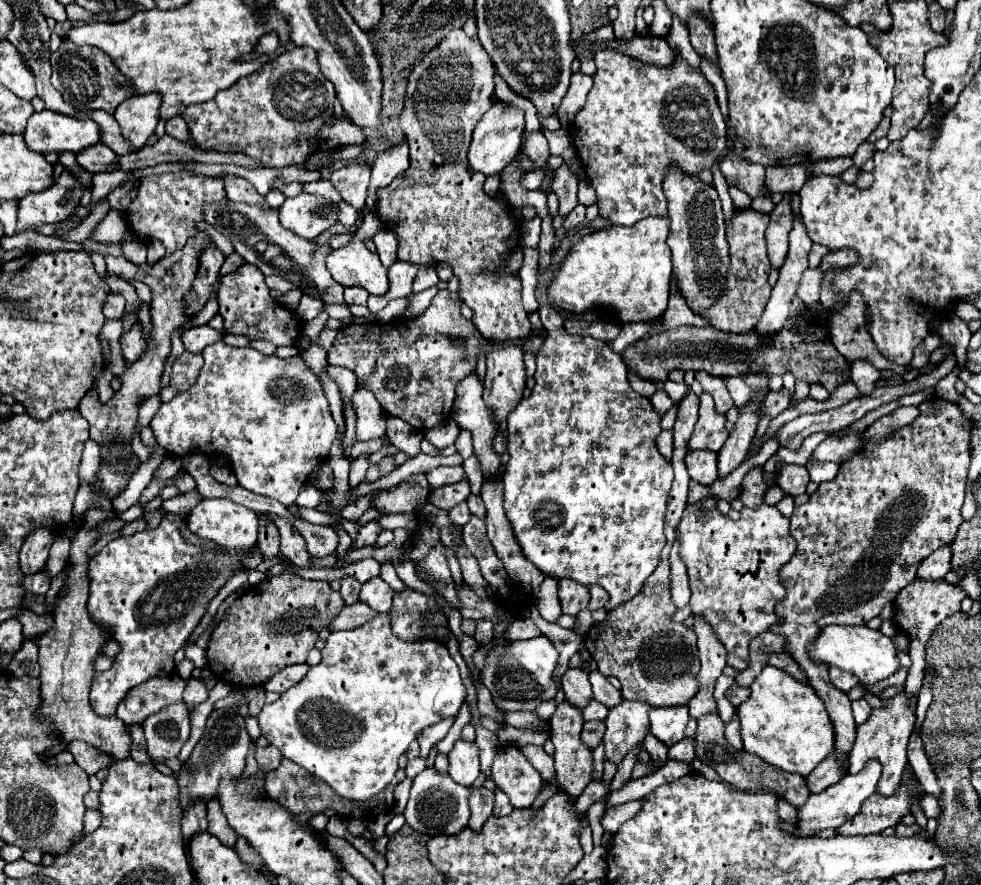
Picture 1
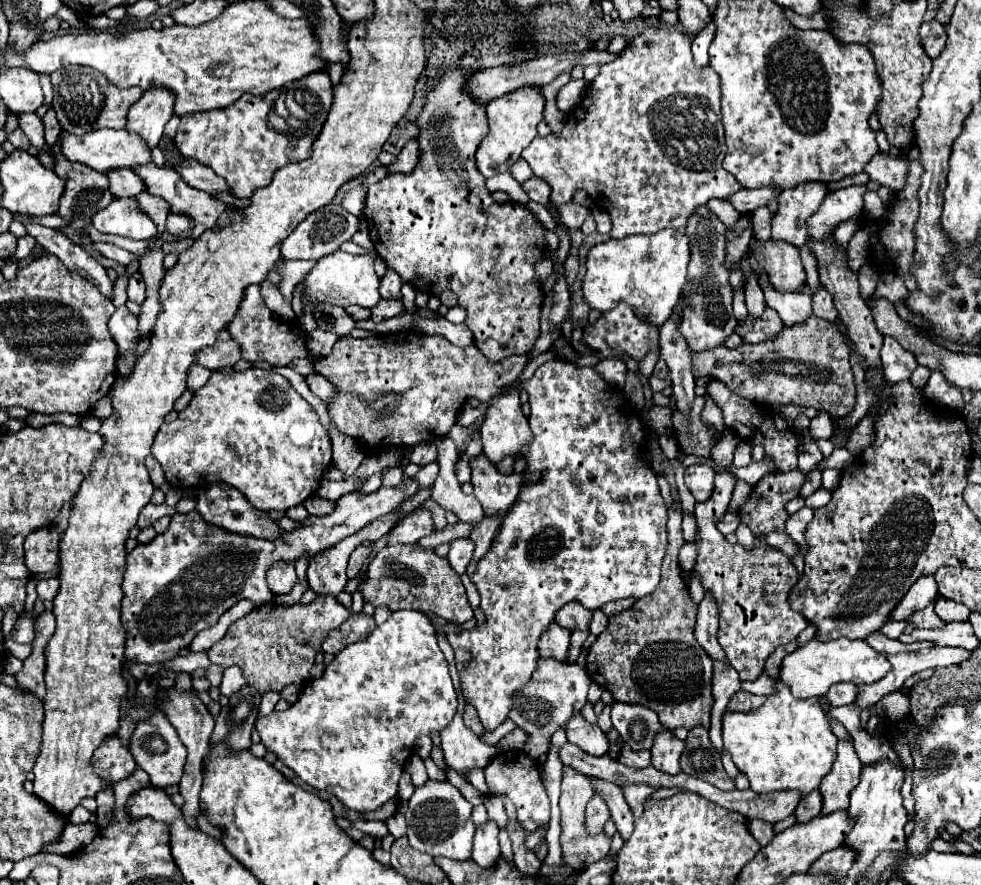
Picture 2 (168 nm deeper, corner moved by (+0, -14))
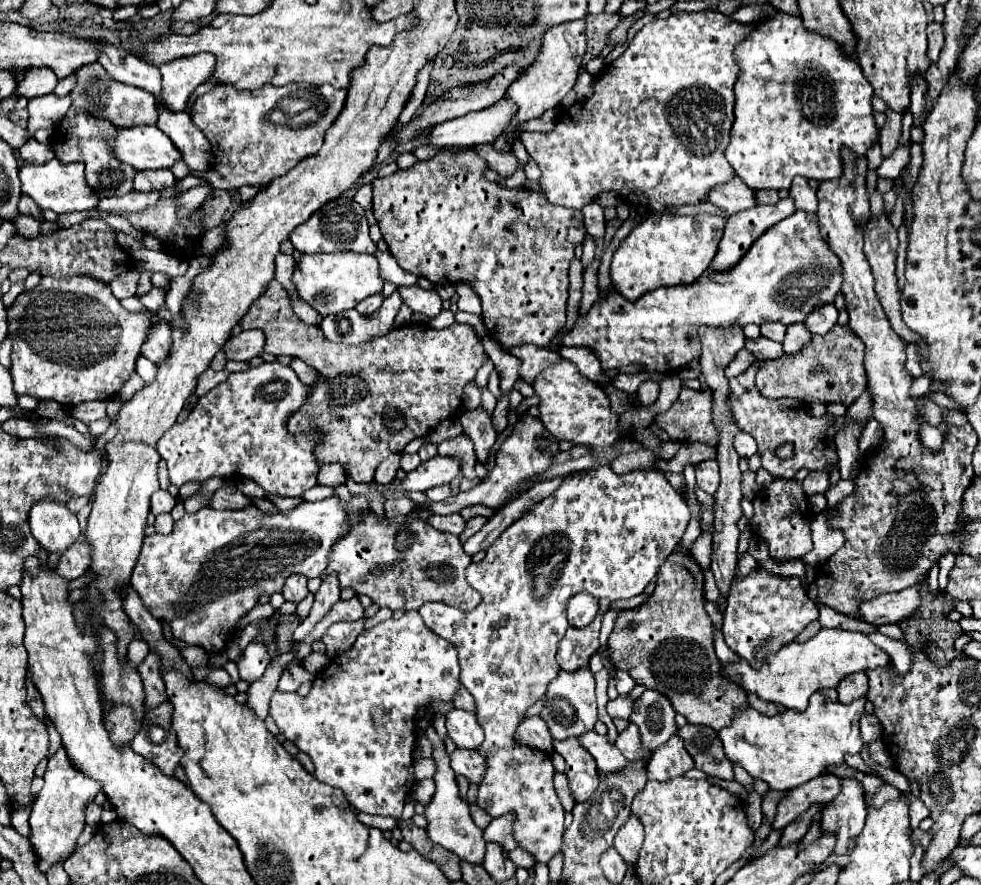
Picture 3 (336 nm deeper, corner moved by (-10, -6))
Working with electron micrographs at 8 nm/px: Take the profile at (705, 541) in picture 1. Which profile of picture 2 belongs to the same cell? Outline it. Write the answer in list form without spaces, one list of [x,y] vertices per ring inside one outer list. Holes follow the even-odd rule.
[[[716,474],[716,488],[712,498],[696,504],[698,528],[694,544],[698,548],[698,562],[694,570],[702,576],[704,588],[708,588],[718,602],[718,642],[726,654],[728,664],[736,668],[740,680],[756,680],[764,672],[766,658],[780,644],[794,640],[808,626],[808,622],[788,604],[788,594],[798,582],[798,572],[792,560],[782,552],[766,546],[766,542],[758,538],[752,552],[744,550],[740,544],[728,544],[716,528],[716,520],[728,510],[734,484],[736,480],[732,474]]]

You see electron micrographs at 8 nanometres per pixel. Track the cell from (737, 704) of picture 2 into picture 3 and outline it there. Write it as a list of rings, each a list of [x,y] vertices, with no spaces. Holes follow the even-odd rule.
[[[748,694],[748,704],[752,706],[752,708],[756,708],[758,712],[762,712],[762,714],[766,714],[766,716],[774,716],[774,714],[778,714],[778,712],[782,712],[784,710],[784,706],[780,706],[780,704],[770,704],[770,702],[764,702],[762,698],[756,698],[756,694]]]

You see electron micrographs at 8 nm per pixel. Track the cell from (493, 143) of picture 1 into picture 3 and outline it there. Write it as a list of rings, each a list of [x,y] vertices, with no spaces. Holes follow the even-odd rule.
[[[584,18],[582,20],[574,20],[574,22],[564,22],[554,26],[552,30],[548,30],[544,34],[544,42],[542,42],[542,50],[536,58],[536,62],[532,66],[528,66],[520,78],[516,78],[510,88],[504,94],[504,100],[512,100],[518,106],[518,112],[514,114],[514,118],[510,120],[508,128],[494,140],[494,148],[498,152],[510,154],[514,140],[518,140],[518,128],[520,124],[540,118],[546,110],[556,108],[562,98],[570,92],[570,88],[576,84],[578,78],[578,70],[582,66],[582,56],[586,50],[586,36],[584,36]],[[514,136],[514,138],[510,138]]]

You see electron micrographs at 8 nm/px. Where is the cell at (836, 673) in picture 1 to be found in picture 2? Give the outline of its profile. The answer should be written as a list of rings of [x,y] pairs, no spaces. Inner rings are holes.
[[[842,682],[838,686],[832,686],[828,692],[826,692],[826,700],[832,704],[832,706],[846,706],[846,704],[852,704],[856,698],[856,686],[850,684],[850,682]]]

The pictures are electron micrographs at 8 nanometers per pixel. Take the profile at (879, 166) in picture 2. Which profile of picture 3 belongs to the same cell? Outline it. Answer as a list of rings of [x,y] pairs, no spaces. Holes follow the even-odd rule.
[[[886,110],[886,116],[888,116],[888,122],[880,130],[880,148],[884,158],[888,158],[898,148],[902,138],[902,116],[892,110]]]

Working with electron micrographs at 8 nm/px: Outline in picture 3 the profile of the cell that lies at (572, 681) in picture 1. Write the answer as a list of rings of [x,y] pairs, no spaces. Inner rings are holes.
[[[591,730],[582,734],[578,740],[594,756],[594,760],[598,764],[600,780],[603,780],[604,776],[612,770],[622,770],[628,762],[620,750],[616,750],[614,742],[610,742],[610,738],[606,734],[602,736],[595,730]]]

